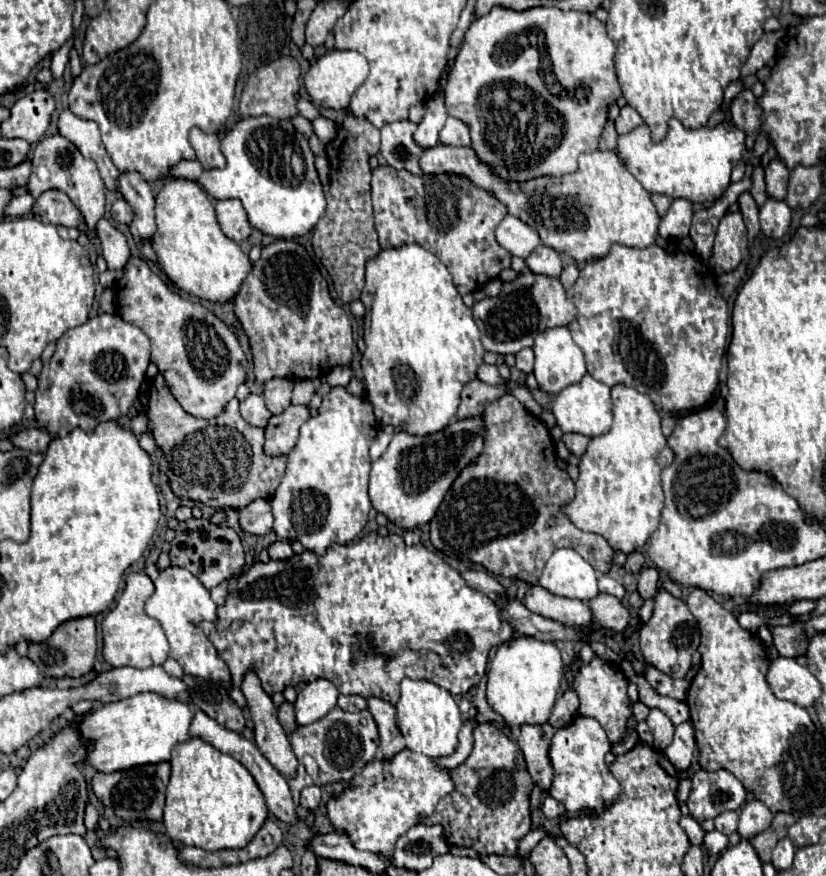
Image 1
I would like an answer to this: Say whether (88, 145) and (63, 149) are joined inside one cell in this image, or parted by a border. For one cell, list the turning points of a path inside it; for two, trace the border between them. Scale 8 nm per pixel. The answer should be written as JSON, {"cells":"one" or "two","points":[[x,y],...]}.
{"cells":"two","points":[[59,133],[63,138],[70,140],[84,157],[95,161],[106,189]]}

